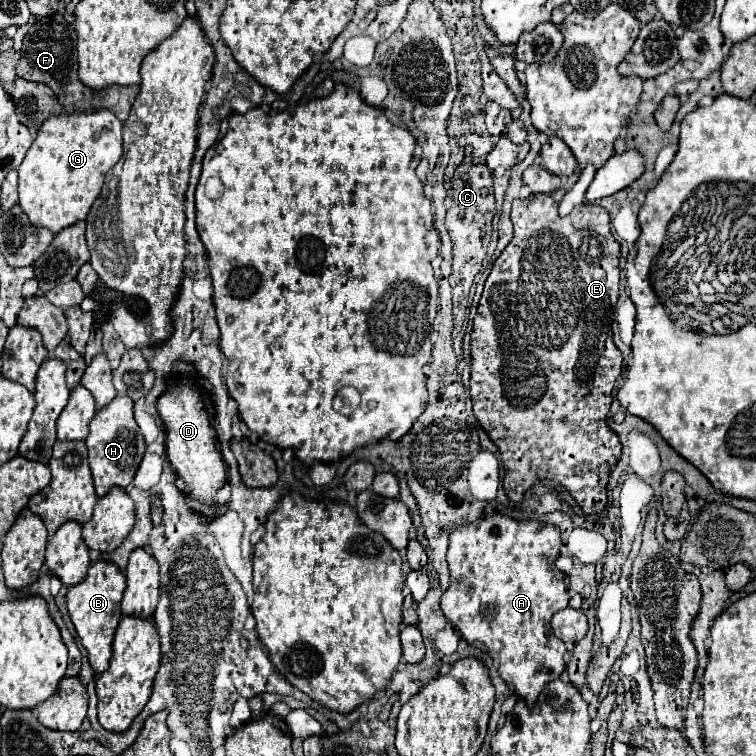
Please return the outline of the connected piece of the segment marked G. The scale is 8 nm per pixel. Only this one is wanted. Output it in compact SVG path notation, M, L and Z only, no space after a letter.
M93 111L83 115L53 115L43 123L37 139L19 165L19 205L35 227L59 233L65 227L83 221L99 197L105 173L121 159L123 123L111 111Z

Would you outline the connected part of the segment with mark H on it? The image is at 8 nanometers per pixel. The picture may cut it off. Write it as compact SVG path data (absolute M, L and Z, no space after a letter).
M119 395L101 411L97 411L91 421L91 431L85 439L85 445L89 451L89 467L93 471L97 497L107 495L113 487L125 489L133 481L135 471L145 455L145 441L133 417L133 401L125 399L125 395Z

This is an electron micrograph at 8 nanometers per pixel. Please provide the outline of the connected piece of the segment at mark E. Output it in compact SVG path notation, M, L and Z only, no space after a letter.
M533 195L523 201L515 201L511 209L511 221L515 227L511 243L503 249L503 253L495 259L493 269L485 281L485 289L477 307L475 317L475 329L471 333L471 397L473 397L473 413L479 419L481 427L489 433L493 443L501 451L503 467L505 467L505 479L503 489L509 495L513 503L519 503L525 495L525 491L539 479L551 479L561 483L581 505L585 513L601 513L607 505L607 479L615 463L621 455L621 443L615 431L607 425L607 413L611 405L611 391L615 387L617 377L621 375L621 351L619 349L607 349L603 351L603 343L611 331L613 323L613 307L617 303L619 295L619 243L613 239L609 231L609 213L593 203L581 203L577 205L567 217L559 217L557 213L557 201L551 195Z

